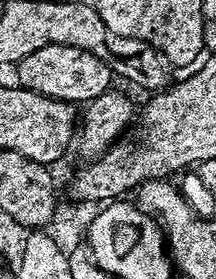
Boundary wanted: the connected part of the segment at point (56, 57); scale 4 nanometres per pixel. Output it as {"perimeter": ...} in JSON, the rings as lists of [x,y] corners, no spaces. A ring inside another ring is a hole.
{"perimeter":[[[51,44],[43,46],[41,50],[35,50],[27,54],[27,58],[17,61],[16,83],[22,88],[29,88],[38,92],[41,96],[50,96],[56,100],[68,100],[70,102],[88,102],[110,91],[109,76],[111,68],[104,64],[102,57],[96,52],[88,52],[75,46],[63,44]]]}

